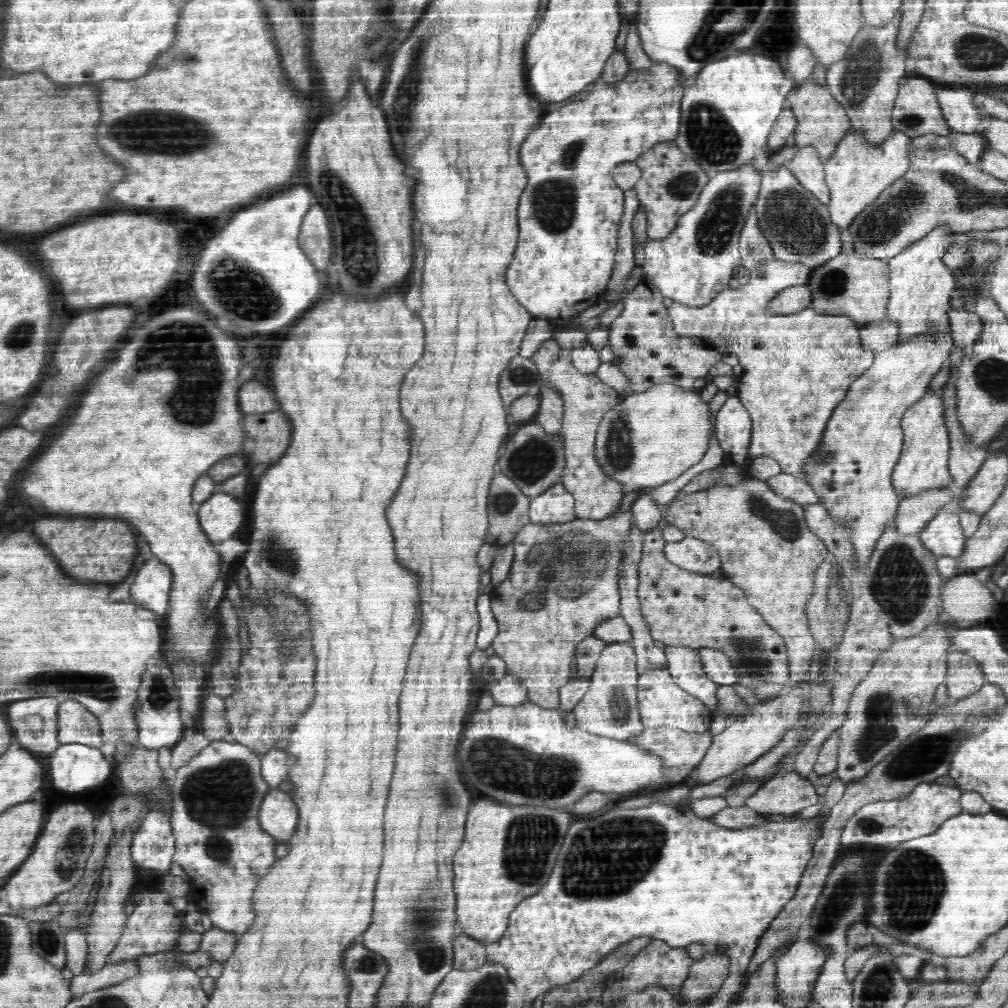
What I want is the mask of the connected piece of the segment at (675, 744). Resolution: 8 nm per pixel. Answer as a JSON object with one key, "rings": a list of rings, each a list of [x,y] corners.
{"rings":[[[645,727],[642,734],[630,737],[629,740],[636,741],[644,751],[656,753],[656,755],[663,757],[668,768],[666,770],[668,784],[674,786],[684,783],[693,768],[700,764],[710,748],[713,737],[709,730],[703,734],[692,735],[672,727]]]}

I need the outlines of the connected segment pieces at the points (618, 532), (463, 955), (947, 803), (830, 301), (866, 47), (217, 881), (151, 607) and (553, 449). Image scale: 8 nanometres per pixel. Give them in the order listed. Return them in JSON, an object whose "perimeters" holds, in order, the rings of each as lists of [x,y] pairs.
{"perimeters":[[[[625,509],[620,515],[608,517],[601,520],[578,519],[566,521],[565,524],[556,524],[556,522],[534,522],[526,524],[522,527],[512,541],[514,547],[514,558],[508,576],[500,583],[494,586],[490,593],[491,609],[495,613],[495,619],[498,621],[499,634],[493,640],[492,648],[494,654],[499,658],[506,668],[506,674],[511,673],[512,676],[518,676],[523,685],[527,688],[527,698],[534,704],[540,705],[542,708],[556,709],[559,706],[559,690],[568,682],[570,678],[570,664],[572,664],[572,656],[574,656],[574,648],[578,642],[582,642],[586,636],[592,636],[592,630],[596,632],[596,628],[608,619],[620,616],[620,594],[618,594],[618,580],[620,580],[620,568],[624,566],[624,548],[626,542],[630,540],[630,534],[636,527],[635,516],[632,509]]],[[[457,932],[453,940],[453,968],[476,969],[487,962],[488,944],[478,942],[462,932]]],[[[935,782],[917,784],[906,796],[894,797],[892,800],[876,800],[861,806],[841,828],[840,842],[844,847],[850,844],[875,844],[883,850],[896,848],[900,843],[915,839],[916,836],[926,836],[936,832],[937,828],[952,816],[958,816],[964,810],[961,804],[962,789],[943,786]]],[[[840,253],[836,258],[811,269],[809,289],[812,293],[810,308],[820,313],[846,314],[860,324],[885,318],[890,296],[889,263],[887,260]]],[[[897,18],[886,25],[863,24],[853,39],[853,44],[840,61],[834,61],[826,68],[827,87],[831,95],[839,101],[847,117],[851,122],[853,131],[861,132],[864,140],[870,146],[882,144],[889,134],[894,131],[891,121],[893,120],[893,106],[898,96],[899,88],[907,78],[907,62],[910,61],[909,52],[899,48],[900,24]]],[[[226,739],[222,741],[211,741],[211,743],[203,748],[194,758],[191,758],[184,766],[181,766],[175,775],[174,783],[170,786],[170,795],[172,796],[172,813],[170,814],[172,821],[172,834],[175,839],[175,853],[173,854],[174,862],[186,871],[186,875],[189,877],[189,896],[196,900],[198,908],[200,908],[203,914],[207,914],[213,923],[214,928],[220,928],[221,931],[228,932],[230,935],[242,937],[246,930],[252,924],[252,912],[248,912],[248,908],[252,908],[252,896],[254,896],[254,890],[258,888],[260,880],[264,878],[264,874],[268,874],[268,868],[276,862],[275,848],[278,845],[278,841],[268,833],[265,833],[260,827],[260,821],[258,820],[258,814],[261,806],[261,801],[264,800],[264,796],[268,794],[271,788],[268,783],[264,782],[261,775],[260,756],[254,754],[250,748],[242,746],[242,744],[230,744],[230,740]]],[[[150,558],[136,573],[129,593],[132,602],[146,611],[166,616],[169,607],[173,574],[159,558]]],[[[532,419],[514,432],[510,442],[503,447],[497,462],[500,472],[512,479],[518,488],[524,488],[524,492],[528,492],[528,496],[534,499],[558,483],[562,470],[565,470],[565,456],[562,435],[548,434],[540,423]]]]}

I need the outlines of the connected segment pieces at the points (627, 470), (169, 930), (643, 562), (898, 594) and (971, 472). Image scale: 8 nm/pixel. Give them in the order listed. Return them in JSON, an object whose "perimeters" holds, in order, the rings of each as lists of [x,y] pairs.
{"perimeters":[[[[656,384],[647,392],[622,397],[622,402],[603,417],[595,436],[595,459],[612,480],[625,486],[660,486],[678,478],[702,459],[708,450],[711,436],[714,436],[714,424],[710,422],[710,410],[708,404],[702,404],[698,392],[688,392],[680,389],[679,385]]],[[[158,889],[142,894],[140,904],[128,914],[122,937],[115,949],[108,954],[106,964],[118,964],[118,962],[132,960],[140,955],[169,951],[176,946],[185,924],[183,914],[170,905],[171,899],[168,893]]],[[[663,520],[662,524],[644,533],[643,553],[637,570],[639,576],[637,593],[641,613],[650,628],[652,638],[660,640],[667,646],[690,645],[698,649],[720,649],[733,660],[734,667],[740,676],[738,678],[740,686],[753,690],[758,701],[776,697],[793,682],[789,678],[789,660],[785,652],[784,638],[781,638],[774,627],[764,620],[764,617],[751,605],[745,592],[732,584],[732,581],[725,577],[718,579],[693,573],[672,564],[663,551],[666,540],[662,537],[662,528],[665,524],[666,520]]],[[[818,503],[809,504],[805,506],[805,514],[807,522],[811,531],[816,536],[822,537],[823,543],[827,545],[831,557],[842,568],[842,575],[848,579],[850,596],[851,616],[846,622],[846,628],[843,632],[842,642],[836,648],[834,656],[834,674],[832,674],[832,702],[830,704],[830,714],[821,722],[820,728],[816,729],[812,736],[805,742],[805,745],[798,751],[798,754],[786,766],[787,770],[794,770],[800,775],[810,778],[814,775],[814,764],[816,764],[817,756],[822,746],[822,743],[834,732],[840,731],[841,726],[847,719],[846,712],[850,706],[850,700],[856,690],[856,687],[871,672],[875,662],[879,656],[888,648],[908,636],[916,636],[926,629],[929,625],[934,624],[941,611],[941,604],[943,599],[943,586],[948,582],[948,578],[943,578],[938,572],[936,563],[939,556],[932,554],[924,545],[923,541],[916,533],[900,533],[896,530],[895,524],[885,526],[884,532],[881,533],[880,540],[877,540],[873,546],[873,552],[869,556],[869,560],[865,565],[858,565],[856,563],[856,552],[854,543],[852,543],[852,529],[843,524],[839,518],[833,516],[827,511],[827,508]]],[[[955,348],[945,365],[953,370],[949,381],[945,384],[945,404],[947,412],[947,428],[950,431],[951,451],[949,452],[949,471],[954,482],[957,482],[960,490],[966,492],[972,484],[979,468],[983,466],[983,461],[988,458],[986,448],[972,447],[968,438],[961,434],[961,424],[957,419],[957,391],[955,388],[958,368],[962,362],[963,349]]]]}

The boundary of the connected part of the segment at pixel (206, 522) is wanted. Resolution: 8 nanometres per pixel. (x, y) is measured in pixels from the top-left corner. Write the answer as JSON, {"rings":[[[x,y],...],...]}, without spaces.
{"rings":[[[215,492],[199,503],[199,518],[203,531],[212,543],[222,543],[234,536],[244,522],[244,508],[232,495]]]}

